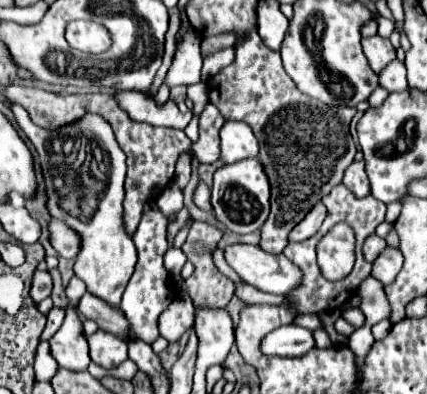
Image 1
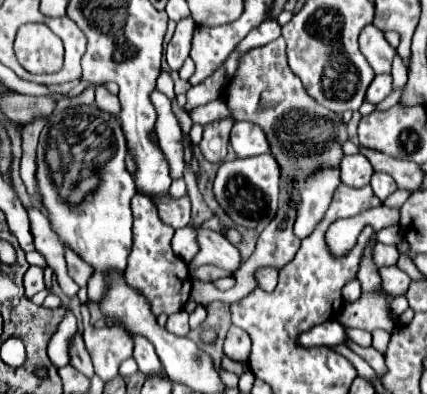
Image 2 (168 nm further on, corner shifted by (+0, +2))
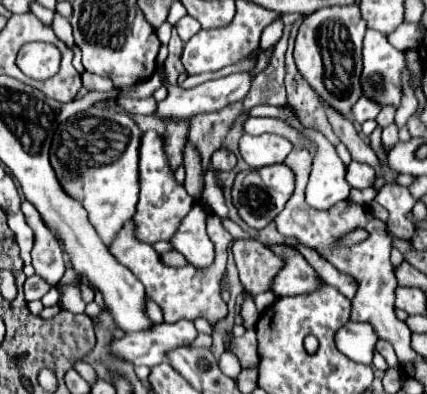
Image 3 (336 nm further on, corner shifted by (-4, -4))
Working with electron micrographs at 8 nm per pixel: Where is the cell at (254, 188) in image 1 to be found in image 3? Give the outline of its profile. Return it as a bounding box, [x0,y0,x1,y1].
[233,165,295,229]

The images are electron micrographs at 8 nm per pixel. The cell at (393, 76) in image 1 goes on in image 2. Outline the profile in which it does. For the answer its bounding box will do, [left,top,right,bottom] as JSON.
[367,73,393,103]

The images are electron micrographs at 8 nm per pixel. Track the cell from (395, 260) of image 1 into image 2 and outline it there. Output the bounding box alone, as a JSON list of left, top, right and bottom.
[379,265,411,295]

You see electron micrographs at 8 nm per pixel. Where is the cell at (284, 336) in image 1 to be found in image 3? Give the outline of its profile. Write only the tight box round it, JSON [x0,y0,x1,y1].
[337,323,379,365]

